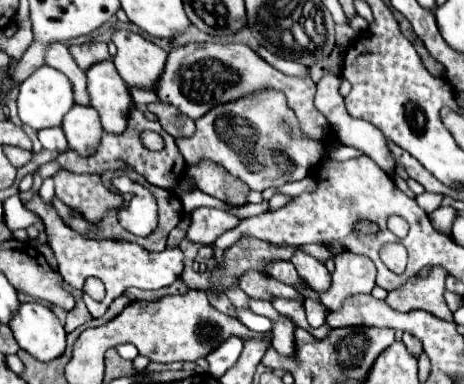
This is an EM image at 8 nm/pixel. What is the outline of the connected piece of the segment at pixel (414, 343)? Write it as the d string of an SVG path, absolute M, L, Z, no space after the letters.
M404 334L404 336L402 336L402 342L404 342L404 346L406 346L416 358L422 356L424 350L422 350L422 342L420 342L418 338L414 338L414 336L410 336L410 334Z

